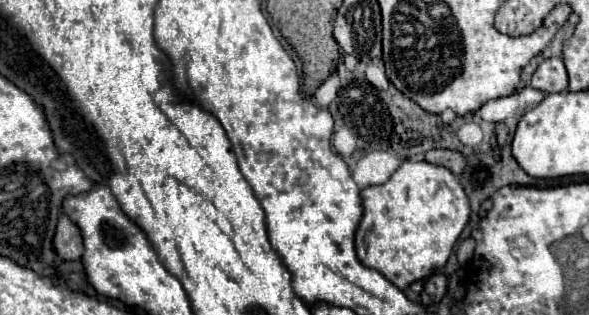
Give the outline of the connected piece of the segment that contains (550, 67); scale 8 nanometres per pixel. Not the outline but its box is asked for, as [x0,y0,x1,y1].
[529,57,567,93]

